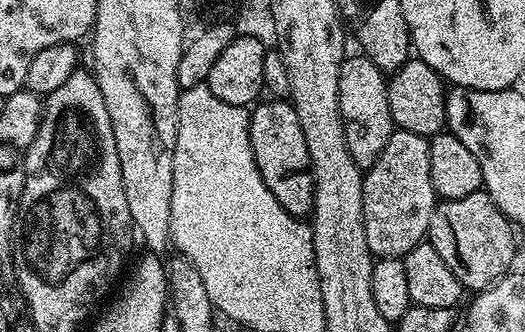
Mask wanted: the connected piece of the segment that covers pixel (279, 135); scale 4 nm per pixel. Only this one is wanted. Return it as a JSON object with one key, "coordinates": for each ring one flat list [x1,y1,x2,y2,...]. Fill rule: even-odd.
{"coordinates":[[280,97,267,101,257,102,250,111,248,128,254,161,262,173,262,181,266,181,266,189,278,197,278,205,295,219,304,219,311,216,316,196,306,137,302,137,302,125,298,125,298,113,294,113,291,102]]}

